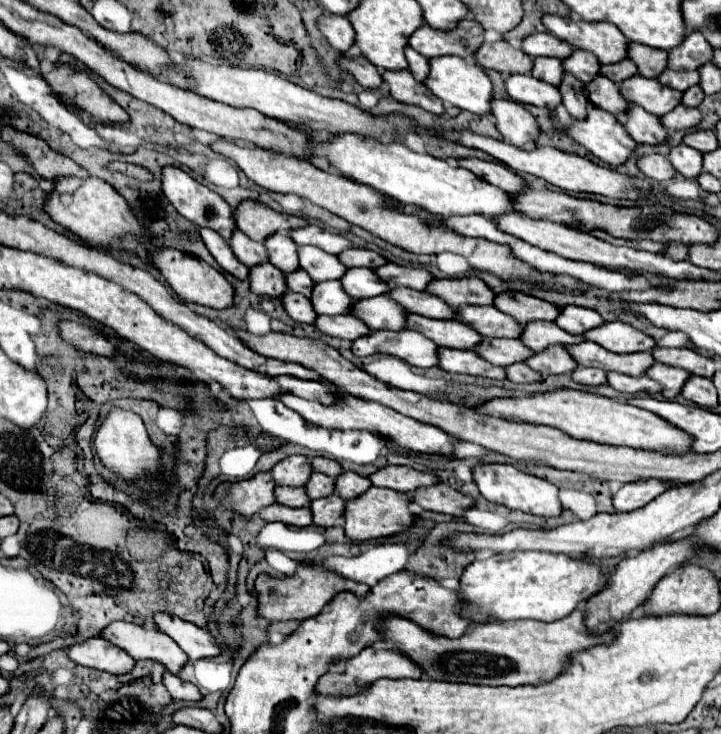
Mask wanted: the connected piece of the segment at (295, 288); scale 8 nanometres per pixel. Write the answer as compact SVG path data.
M296 270L292 274L286 274L286 282L288 282L288 288L292 292L298 292L298 294L304 294L306 298L312 296L312 288L316 286L316 282L304 272L304 270Z

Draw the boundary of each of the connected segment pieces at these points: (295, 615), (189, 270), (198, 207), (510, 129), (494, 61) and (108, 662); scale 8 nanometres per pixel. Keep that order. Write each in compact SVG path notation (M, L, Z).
M304 562L304 568L296 568L296 572L292 576L272 578L268 574L260 574L256 580L256 590L258 590L258 602L260 602L260 608L258 608L260 618L266 618L266 620L306 620L306 618L320 614L320 610L338 592L350 590L362 598L362 596L366 596L370 586L342 578L340 574L326 570L326 568L320 568L316 564Z
M150 244L150 248L152 248L154 266L164 274L166 282L170 284L170 288L174 290L174 294L178 298L182 298L184 302L196 302L196 304L210 306L210 308L230 308L234 304L234 288L224 278L222 272L214 270L204 260L198 260L198 258L188 256L174 248L154 248L152 244Z
M166 166L162 170L162 188L164 188L164 196L172 202L172 206L190 222L194 222L196 226L202 228L212 228L214 232L218 232L222 238L228 240L228 236L232 236L232 232L236 230L236 222L232 216L232 208L226 204L226 200L212 192L210 188L206 188L204 184L200 184L198 180L194 180L190 174L186 174L180 168L174 166Z
M492 100L492 116L504 140L518 148L534 144L540 136L536 118L514 100Z
M498 40L494 44L482 44L480 50L476 52L474 60L482 68L492 68L498 70L504 76L512 74L530 74L534 60L524 54L522 50L512 48L506 40Z
M90 638L82 644L74 644L66 652L74 662L94 670L110 672L114 676L128 674L136 666L136 660L128 656L128 652L124 652L122 648L116 648L104 638Z

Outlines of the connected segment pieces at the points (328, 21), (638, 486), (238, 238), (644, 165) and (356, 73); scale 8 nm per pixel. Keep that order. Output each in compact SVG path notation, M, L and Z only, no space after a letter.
M326 14L318 20L318 28L328 38L328 42L340 52L348 52L350 46L354 44L356 34L354 34L354 28L346 16Z
M644 480L644 482L632 482L624 484L616 494L614 494L614 508L618 512L630 512L644 508L648 502L652 502L656 496L668 490L668 484L664 480Z
M236 230L234 236L230 238L230 246L236 254L236 258L246 264L248 268L256 266L256 264L262 264L262 262L268 262L268 250L264 248L262 242L254 242L250 240L244 232Z
M658 154L642 156L638 160L638 166L652 180L670 180L670 178L676 176L676 170L672 170L670 160L664 158L664 156L658 156Z
M342 56L340 58L340 66L346 72L350 72L356 78L356 82L362 84L364 88L376 90L384 82L382 76L380 76L380 72L378 72L378 68L372 62L364 60L364 58L348 58L348 56Z

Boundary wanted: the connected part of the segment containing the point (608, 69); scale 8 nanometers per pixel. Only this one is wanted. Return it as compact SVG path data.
M626 58L626 60L618 62L618 64L606 64L606 66L602 66L600 72L602 72L604 76L608 76L610 80L614 80L616 84L620 84L620 82L624 82L626 78L636 76L636 74L638 74L638 68L636 68L636 64L634 64L630 58Z

